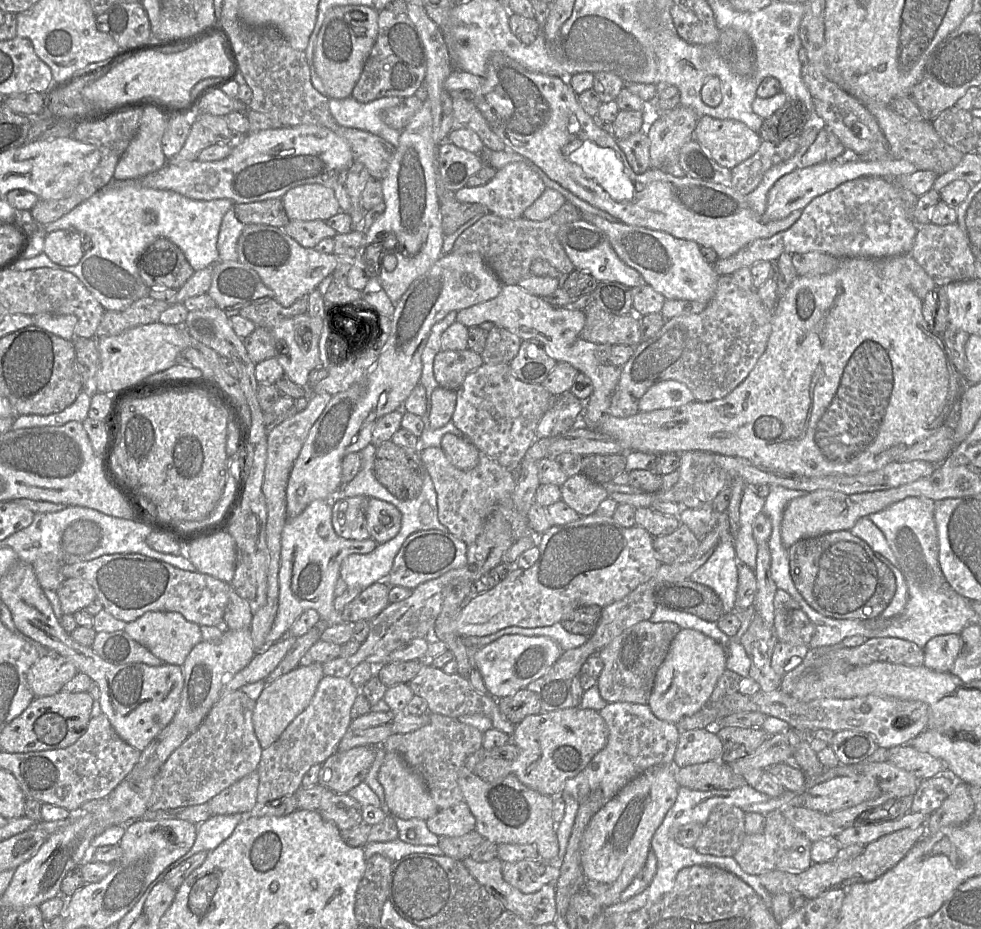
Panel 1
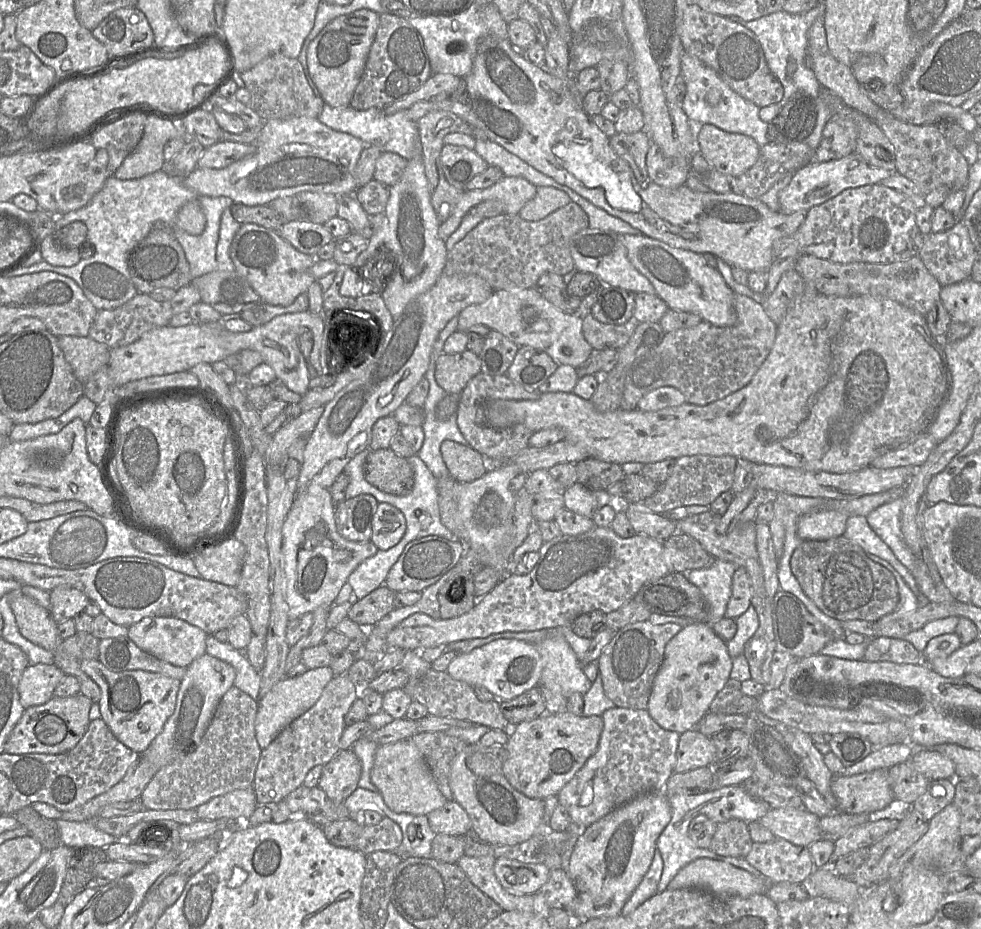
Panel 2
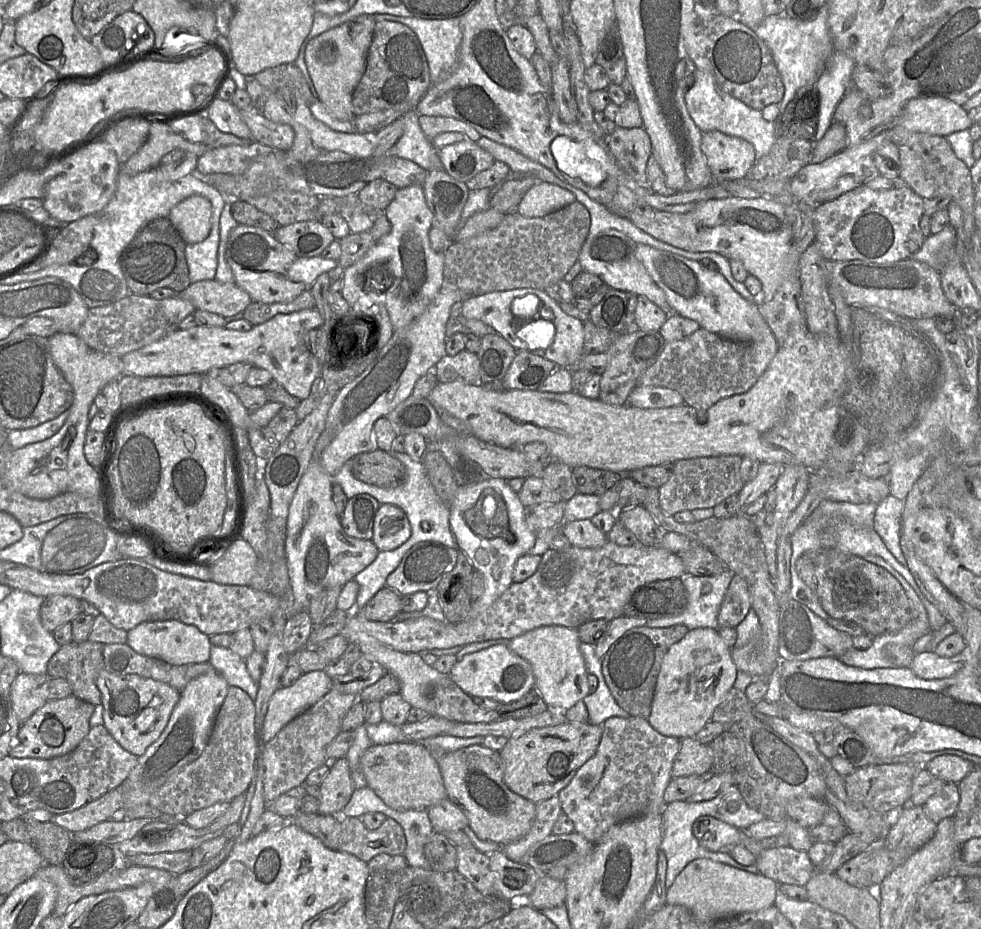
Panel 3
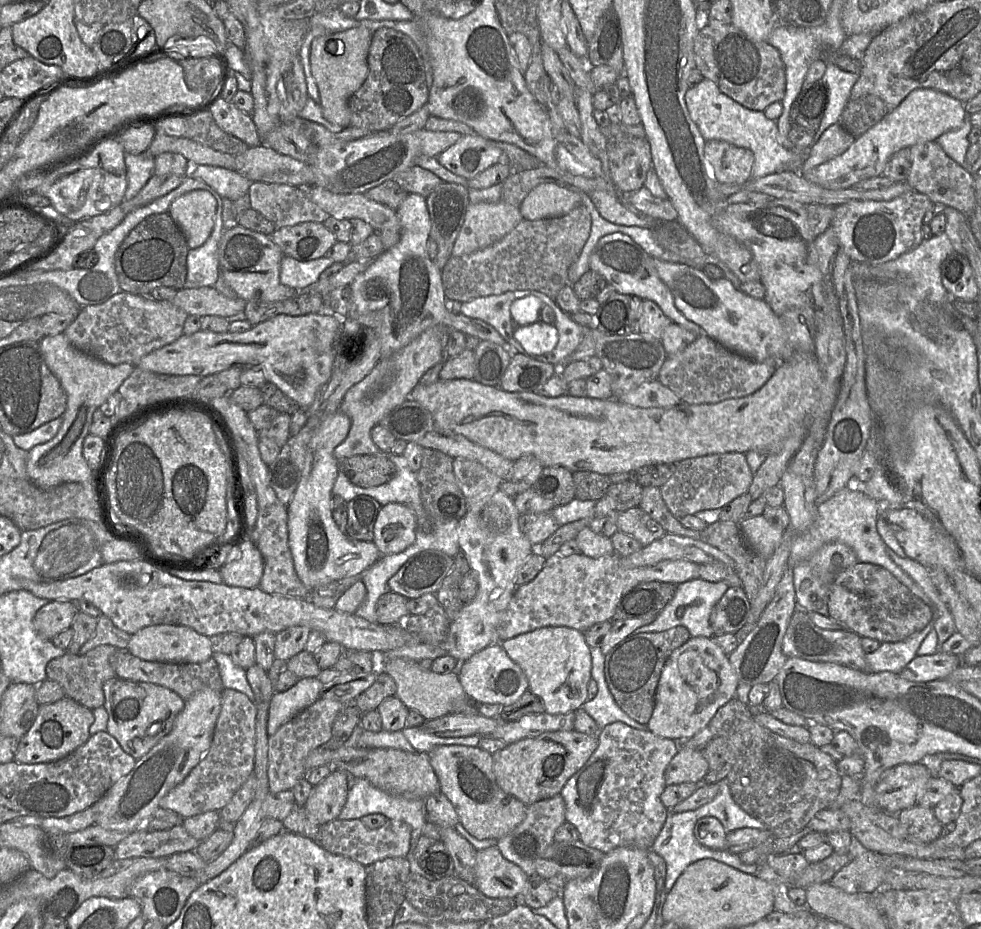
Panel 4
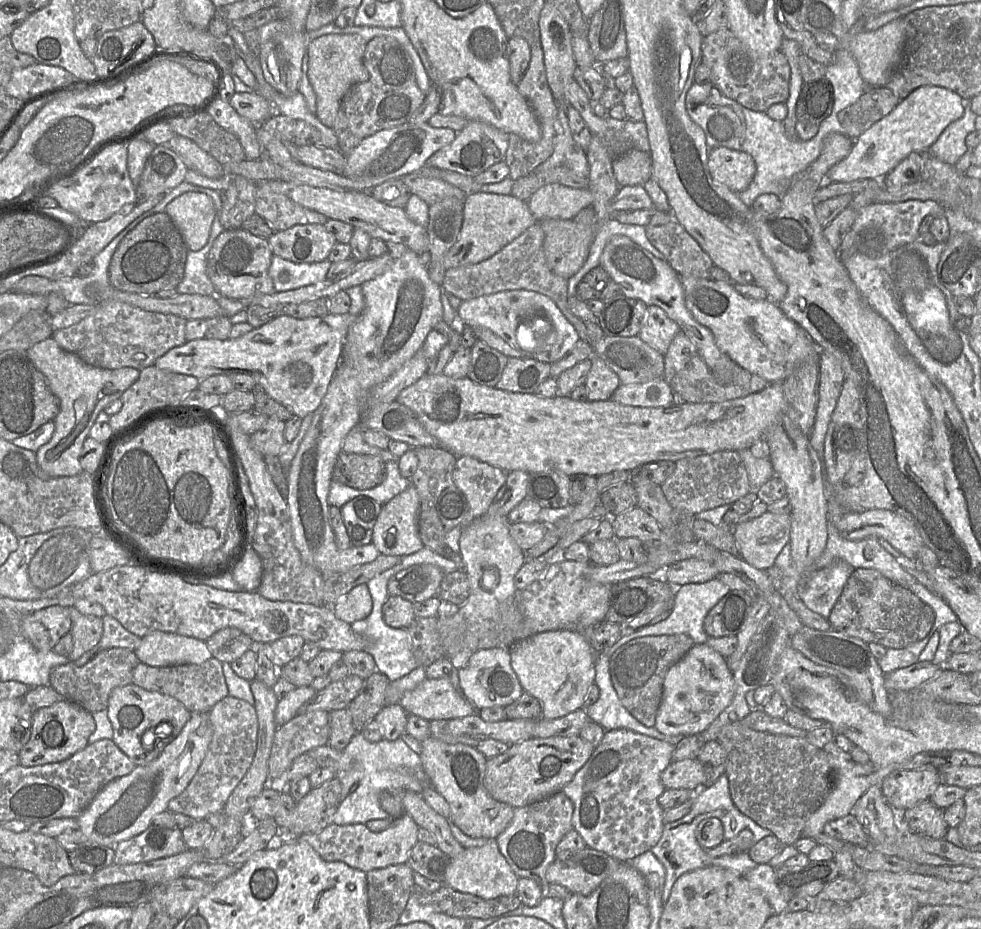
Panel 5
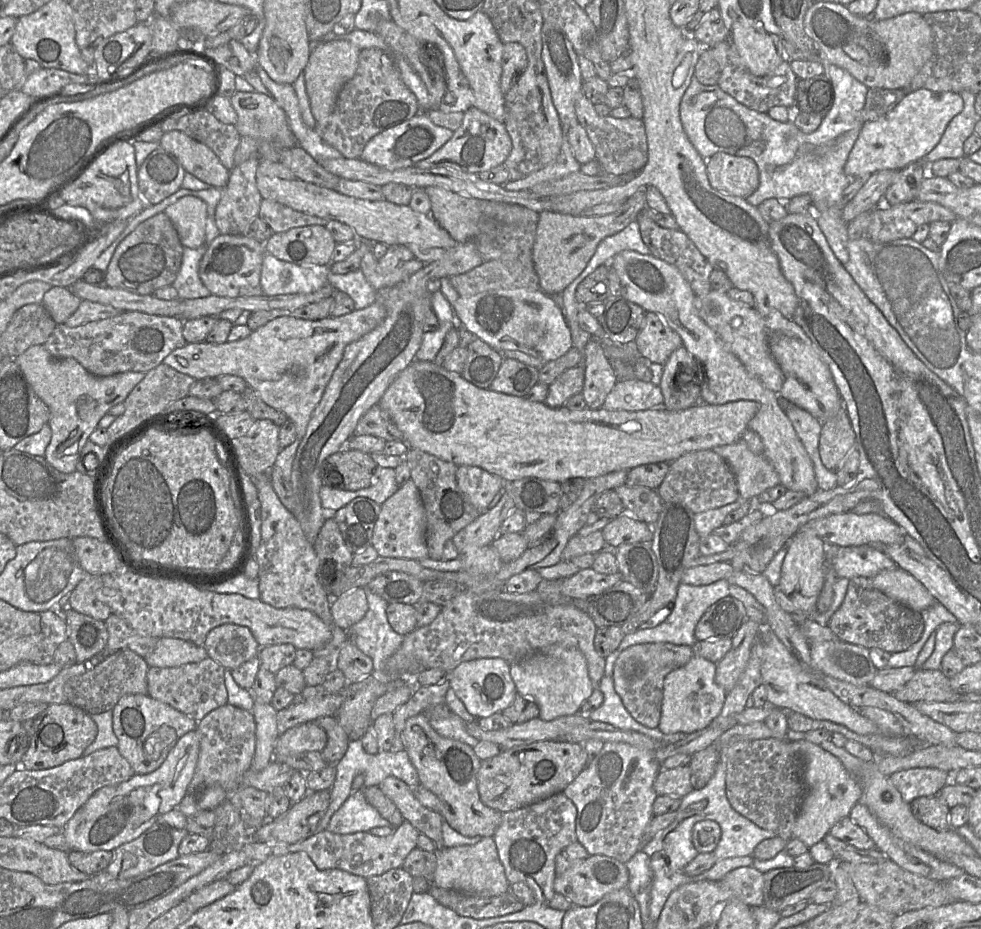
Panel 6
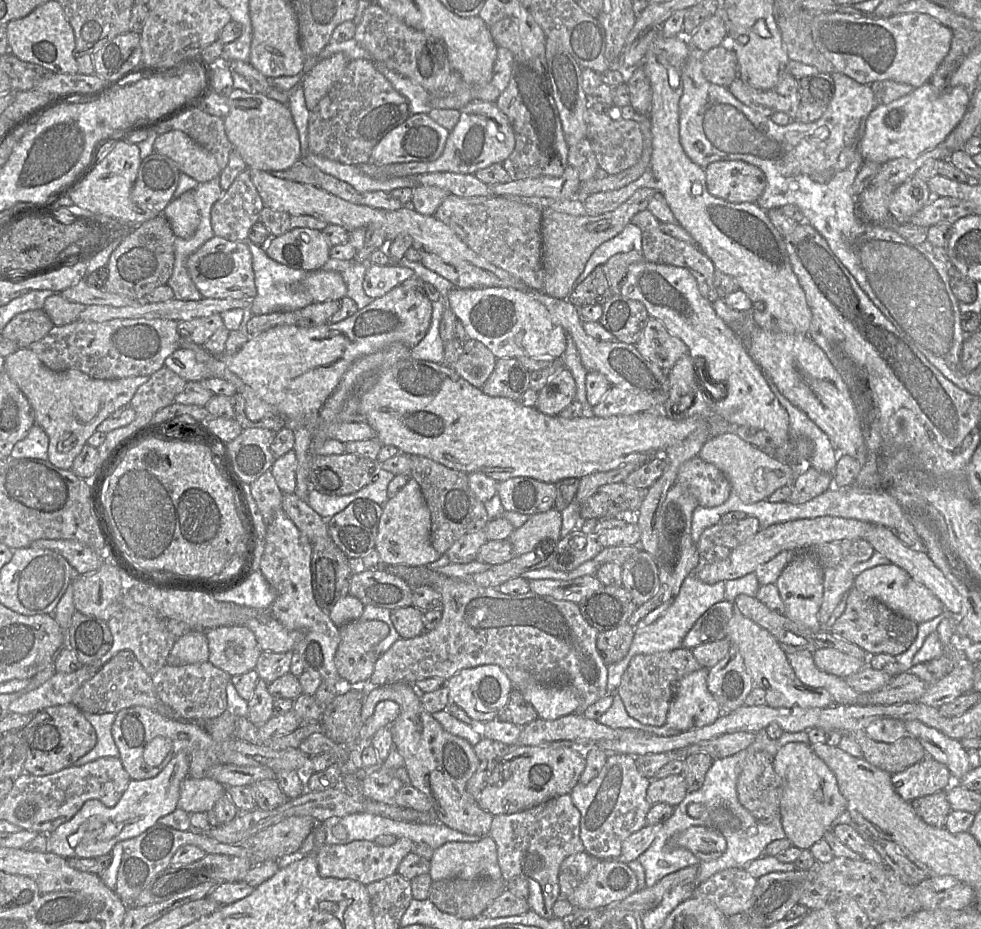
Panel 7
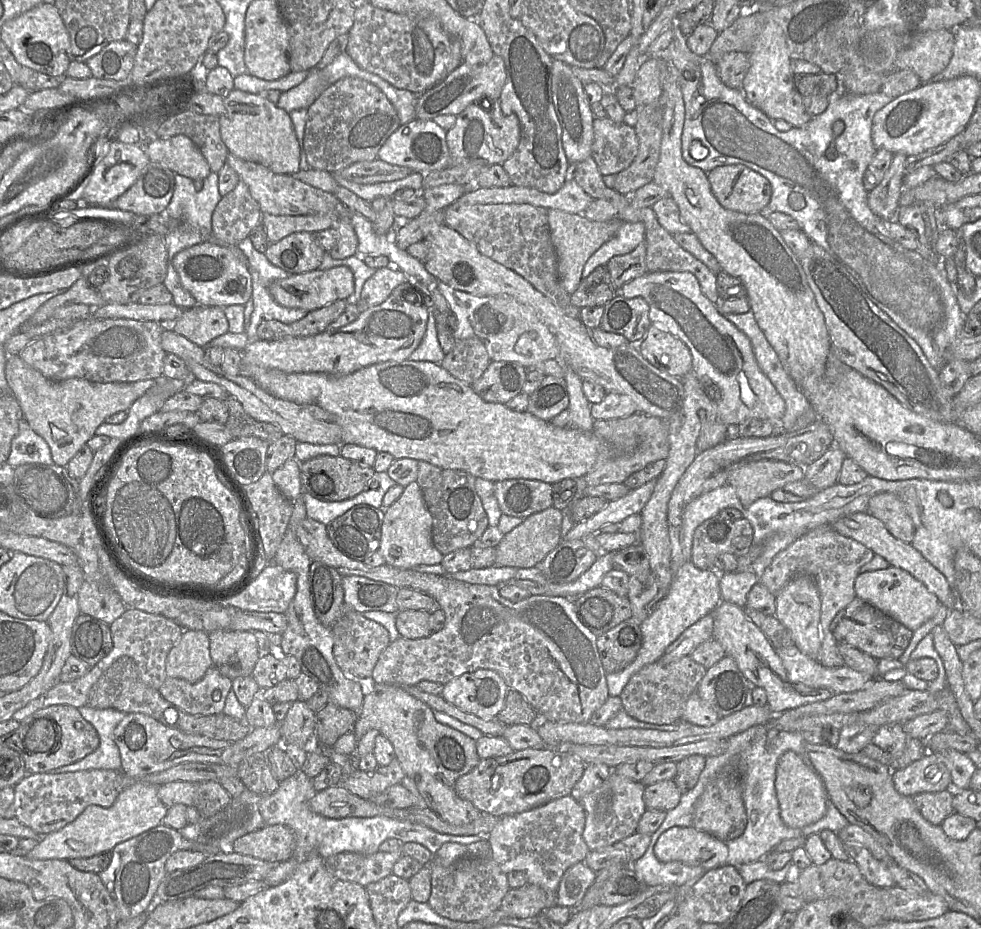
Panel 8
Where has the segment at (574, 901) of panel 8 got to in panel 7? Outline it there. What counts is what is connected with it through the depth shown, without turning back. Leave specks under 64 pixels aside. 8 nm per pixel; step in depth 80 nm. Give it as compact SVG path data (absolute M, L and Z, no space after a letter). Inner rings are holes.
M586 851L566 857L560 865L558 883L560 896L567 897L589 875L598 859Z

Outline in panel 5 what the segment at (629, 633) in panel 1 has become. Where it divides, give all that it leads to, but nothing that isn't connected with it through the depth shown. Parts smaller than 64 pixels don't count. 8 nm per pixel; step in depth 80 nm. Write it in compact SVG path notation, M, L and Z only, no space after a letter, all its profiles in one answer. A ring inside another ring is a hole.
M687 634L645 636L625 643L610 657L610 677L617 696L624 708L643 725L647 727L655 725L665 675L693 645L694 641Z

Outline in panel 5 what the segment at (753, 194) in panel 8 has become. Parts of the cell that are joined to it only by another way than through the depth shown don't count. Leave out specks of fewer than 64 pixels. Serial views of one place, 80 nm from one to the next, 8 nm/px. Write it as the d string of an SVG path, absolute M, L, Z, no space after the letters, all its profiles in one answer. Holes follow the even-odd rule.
M725 147L709 151L708 168L716 182L735 193L747 189L756 174L756 164L751 155Z

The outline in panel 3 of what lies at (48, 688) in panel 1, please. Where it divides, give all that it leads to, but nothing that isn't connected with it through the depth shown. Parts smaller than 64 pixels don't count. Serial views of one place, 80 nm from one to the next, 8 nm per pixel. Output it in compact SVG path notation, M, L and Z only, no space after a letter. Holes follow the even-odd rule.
M20 672L10 688L13 711L21 724L48 701L49 676Z

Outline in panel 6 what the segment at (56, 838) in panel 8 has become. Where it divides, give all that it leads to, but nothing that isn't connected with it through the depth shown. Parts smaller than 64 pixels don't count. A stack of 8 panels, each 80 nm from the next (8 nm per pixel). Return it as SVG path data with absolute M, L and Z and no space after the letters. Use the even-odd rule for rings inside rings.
M190 731L177 741L157 770L134 774L125 782L96 791L61 829L70 849L81 852L114 851L138 838L160 815L177 808L193 778L199 750L197 731Z

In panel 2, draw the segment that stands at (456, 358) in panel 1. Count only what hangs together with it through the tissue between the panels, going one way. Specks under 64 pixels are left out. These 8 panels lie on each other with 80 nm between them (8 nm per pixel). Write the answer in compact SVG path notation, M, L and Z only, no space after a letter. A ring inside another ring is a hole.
M467 349L457 354L442 353L436 360L436 382L447 394L454 396L459 396L467 383L480 372L479 356Z

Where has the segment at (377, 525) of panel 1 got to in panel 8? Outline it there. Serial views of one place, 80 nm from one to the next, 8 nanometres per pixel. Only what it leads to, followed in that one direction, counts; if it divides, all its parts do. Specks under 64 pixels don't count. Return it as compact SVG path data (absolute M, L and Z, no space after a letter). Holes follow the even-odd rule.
M416 481L406 486L398 500L384 510L378 551L385 559L385 564L395 568L413 568L418 565L441 563L443 555L432 541L432 516Z

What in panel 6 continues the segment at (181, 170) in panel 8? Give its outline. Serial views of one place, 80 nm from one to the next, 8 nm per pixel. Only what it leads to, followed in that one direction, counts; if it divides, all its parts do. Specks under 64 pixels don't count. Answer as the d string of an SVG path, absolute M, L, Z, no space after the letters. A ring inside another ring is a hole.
M181 131L164 133L159 145L172 153L184 170L199 180L216 188L224 188L229 179L229 170L216 154Z

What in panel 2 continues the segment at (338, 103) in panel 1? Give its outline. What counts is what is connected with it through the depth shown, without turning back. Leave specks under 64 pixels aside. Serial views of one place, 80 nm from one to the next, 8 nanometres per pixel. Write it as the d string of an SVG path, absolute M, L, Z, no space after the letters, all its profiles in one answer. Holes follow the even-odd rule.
M325 104L317 119L336 131L348 133L361 139L365 145L377 145L383 152L397 153L406 160L422 155L418 122L412 121L406 110L387 115L382 108L356 110L350 105L347 107L332 107Z

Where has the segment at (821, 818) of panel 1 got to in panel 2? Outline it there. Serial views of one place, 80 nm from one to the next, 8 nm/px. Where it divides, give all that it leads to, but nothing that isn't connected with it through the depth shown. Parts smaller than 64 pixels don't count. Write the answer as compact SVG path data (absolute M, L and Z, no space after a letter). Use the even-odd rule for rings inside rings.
M773 808L760 820L776 838L810 847L822 839L820 818L805 808Z

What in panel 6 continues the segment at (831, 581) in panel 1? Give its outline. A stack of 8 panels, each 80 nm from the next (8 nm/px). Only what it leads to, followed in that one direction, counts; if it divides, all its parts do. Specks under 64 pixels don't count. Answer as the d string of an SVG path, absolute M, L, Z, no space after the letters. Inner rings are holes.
M855 577L849 581L841 606L831 616L828 628L842 641L889 653L909 649L921 637L924 621L921 612L888 597L874 587L872 578Z

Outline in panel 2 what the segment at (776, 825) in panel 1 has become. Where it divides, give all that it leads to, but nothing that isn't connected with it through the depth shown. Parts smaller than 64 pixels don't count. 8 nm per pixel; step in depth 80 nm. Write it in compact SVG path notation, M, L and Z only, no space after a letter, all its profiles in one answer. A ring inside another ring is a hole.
M775 838L768 843L753 843L745 860L758 870L769 884L802 885L816 869L808 847L797 846L781 838Z

